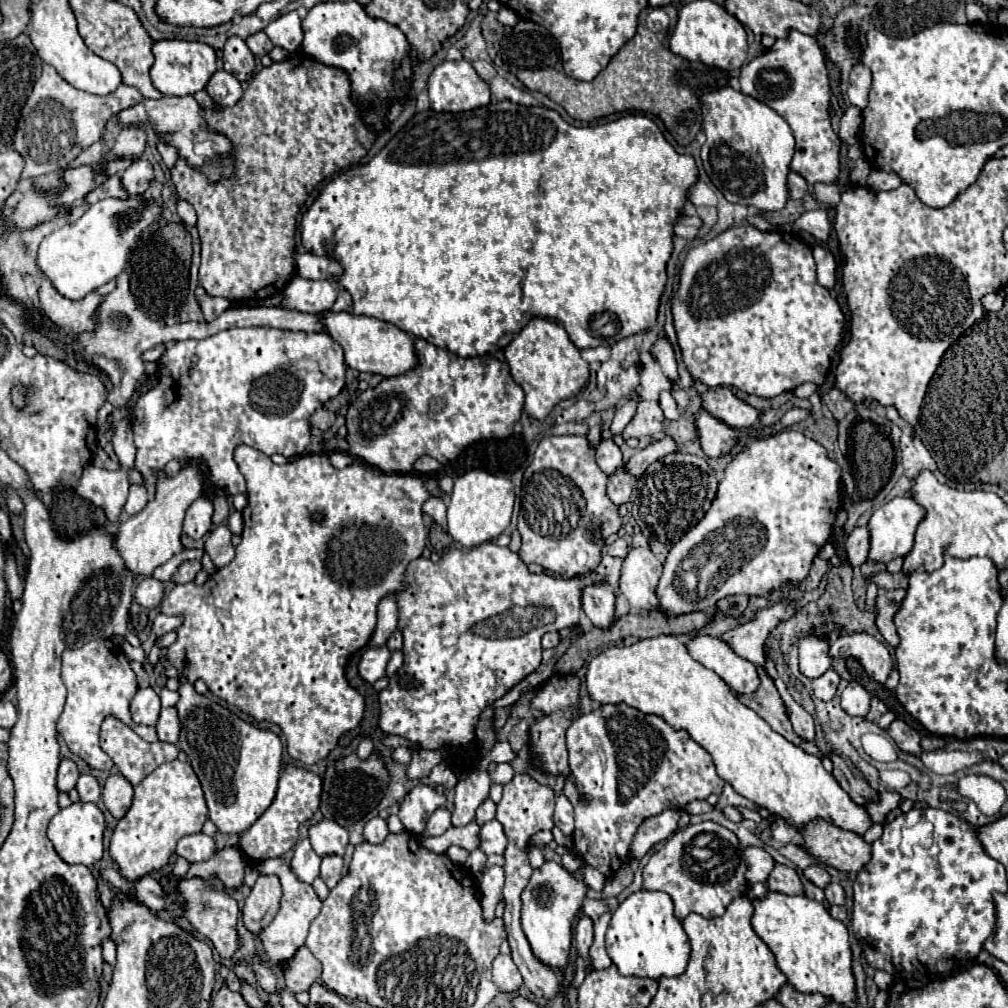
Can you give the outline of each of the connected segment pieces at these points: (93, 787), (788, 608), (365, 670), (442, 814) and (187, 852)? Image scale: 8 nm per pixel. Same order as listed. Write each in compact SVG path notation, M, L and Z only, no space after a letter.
M80 775L76 789L80 793L82 801L90 801L90 803L98 803L100 799L100 785L92 775Z
M784 597L770 607L758 609L748 623L738 625L736 629L724 633L722 639L736 651L736 655L740 655L756 665L764 665L766 637L782 623L782 619L790 619L796 613L798 613L796 599Z
M368 647L360 659L358 675L368 683L378 681L380 677L384 677L384 669L386 669L388 659L390 659L388 647Z
M440 807L430 815L430 819L426 823L426 835L442 835L442 833L446 833L448 827L452 827L450 811Z
M204 833L186 835L186 837L182 837L178 841L178 847L176 847L176 855L184 857L190 863L206 861L214 851L216 851L214 839L208 837L208 835L204 835Z

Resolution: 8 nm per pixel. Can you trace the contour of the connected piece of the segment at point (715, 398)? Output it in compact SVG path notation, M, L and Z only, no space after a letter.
M718 387L708 391L702 399L702 407L714 417L718 417L720 421L738 429L748 429L758 425L762 415L758 409L738 399L728 387Z

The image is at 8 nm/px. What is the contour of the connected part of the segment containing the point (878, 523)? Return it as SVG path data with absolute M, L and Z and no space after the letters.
M894 497L892 501L888 501L880 509L876 509L870 517L870 523L868 523L868 529L870 529L870 555L868 555L868 559L888 563L896 557L906 557L914 547L914 533L916 533L916 527L922 517L924 517L924 509L908 497Z

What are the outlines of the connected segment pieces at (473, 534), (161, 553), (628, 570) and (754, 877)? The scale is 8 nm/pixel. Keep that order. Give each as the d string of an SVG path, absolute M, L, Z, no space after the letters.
M480 469L460 475L448 505L448 533L462 547L476 547L496 539L508 525L514 505L514 487L508 475L492 475Z
M196 461L186 463L174 477L166 477L164 469L158 469L156 477L158 485L153 500L148 502L138 515L132 515L126 521L122 521L114 535L114 547L134 577L152 575L156 567L184 549L181 534L186 511L190 503L202 497L206 491L206 469L202 463Z
M630 547L620 575L620 593L628 599L632 611L650 611L656 607L656 585L662 575L662 561L650 547Z
M746 847L746 879L748 883L756 883L756 881L766 881L772 867L774 867L774 859L768 855L766 849L762 847Z

